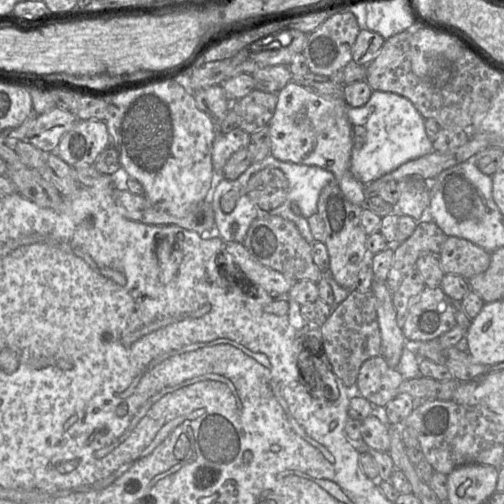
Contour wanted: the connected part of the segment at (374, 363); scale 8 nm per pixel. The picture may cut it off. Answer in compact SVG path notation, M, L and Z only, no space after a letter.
M383 356L366 360L359 371L354 392L367 399L376 409L384 407L398 396L402 374L388 365Z

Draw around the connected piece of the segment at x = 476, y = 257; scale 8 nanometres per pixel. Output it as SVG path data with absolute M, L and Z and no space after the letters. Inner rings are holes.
M449 236L442 245L439 261L444 274L470 279L488 269L491 253L466 239Z

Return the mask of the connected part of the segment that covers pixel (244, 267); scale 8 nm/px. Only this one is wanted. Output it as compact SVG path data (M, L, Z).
M227 242L225 251L232 256L247 279L269 294L288 294L292 284L296 282L261 264L249 253L243 243Z

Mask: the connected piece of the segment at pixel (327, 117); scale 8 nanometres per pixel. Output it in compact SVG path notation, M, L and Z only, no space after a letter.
M293 80L277 96L276 108L268 124L271 155L283 162L317 166L331 172L344 196L353 204L365 206L365 185L350 172L353 140L347 116L349 106L344 98L319 96Z

